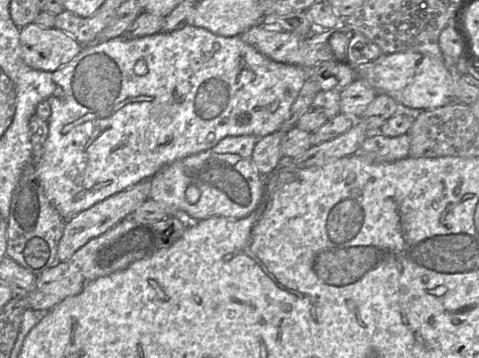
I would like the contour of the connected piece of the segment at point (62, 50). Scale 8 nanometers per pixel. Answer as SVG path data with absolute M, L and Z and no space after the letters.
M30 23L20 29L22 58L33 69L54 72L83 49L74 37L57 29Z

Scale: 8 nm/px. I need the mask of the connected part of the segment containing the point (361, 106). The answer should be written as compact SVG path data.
M357 78L340 91L340 113L359 118L377 94L365 79Z

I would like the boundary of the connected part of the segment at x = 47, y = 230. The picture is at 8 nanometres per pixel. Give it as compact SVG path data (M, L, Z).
M28 162L13 191L7 219L6 256L36 276L57 263L57 250L66 220L52 205L42 188L35 170L35 163Z

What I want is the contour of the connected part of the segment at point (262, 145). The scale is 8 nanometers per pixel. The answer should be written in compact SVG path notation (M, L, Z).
M276 131L260 138L256 143L252 152L252 160L261 176L268 177L282 162L281 142L284 134L286 132Z

